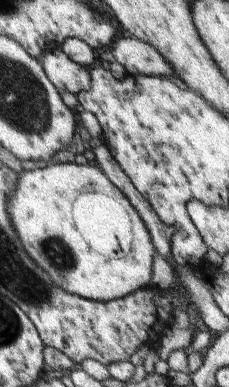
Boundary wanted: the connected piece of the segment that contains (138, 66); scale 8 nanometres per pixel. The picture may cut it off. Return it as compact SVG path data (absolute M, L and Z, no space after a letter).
M136 37L119 38L114 42L111 52L130 75L176 76L173 68L158 50Z

